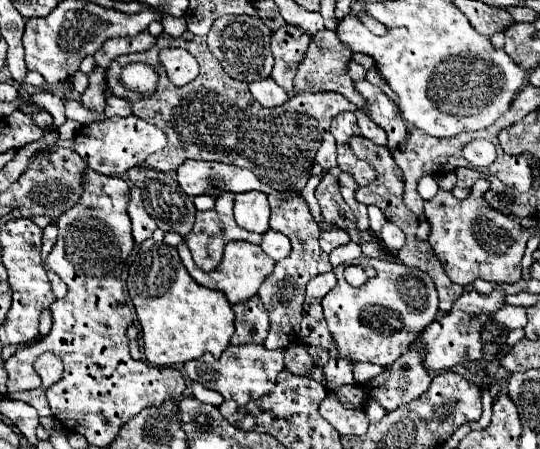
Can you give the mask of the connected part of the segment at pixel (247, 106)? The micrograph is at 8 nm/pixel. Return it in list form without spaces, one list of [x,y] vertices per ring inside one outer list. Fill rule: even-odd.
[[[162,33],[150,51],[114,59],[108,67],[106,81],[116,97],[128,95],[128,89],[120,81],[120,73],[126,63],[148,63],[158,73],[156,91],[150,97],[140,95],[132,101],[134,115],[160,127],[168,137],[168,145],[162,151],[146,157],[146,165],[158,171],[176,171],[186,159],[222,161],[254,171],[262,183],[276,191],[302,191],[310,179],[314,155],[322,143],[322,135],[330,131],[332,119],[342,111],[356,111],[356,105],[344,99],[344,95],[328,91],[298,93],[290,97],[286,105],[266,109],[250,95],[246,83],[234,81],[224,73],[222,65],[208,49],[206,37],[202,35],[186,33],[174,39]],[[164,47],[184,47],[198,59],[200,73],[186,87],[172,85],[166,71],[158,63],[158,53]]]

